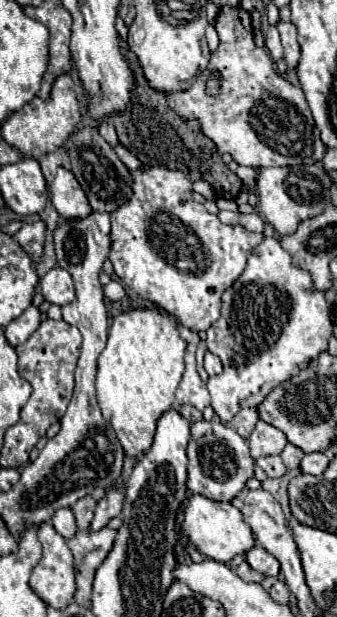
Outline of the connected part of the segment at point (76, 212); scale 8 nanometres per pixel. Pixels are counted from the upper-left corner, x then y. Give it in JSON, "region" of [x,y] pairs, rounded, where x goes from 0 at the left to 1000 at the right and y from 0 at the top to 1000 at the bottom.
{"region":[[[175,271],[151,297],[151,329],[187,355],[252,355],[270,345],[270,332],[228,300],[228,290],[211,277]]]}

